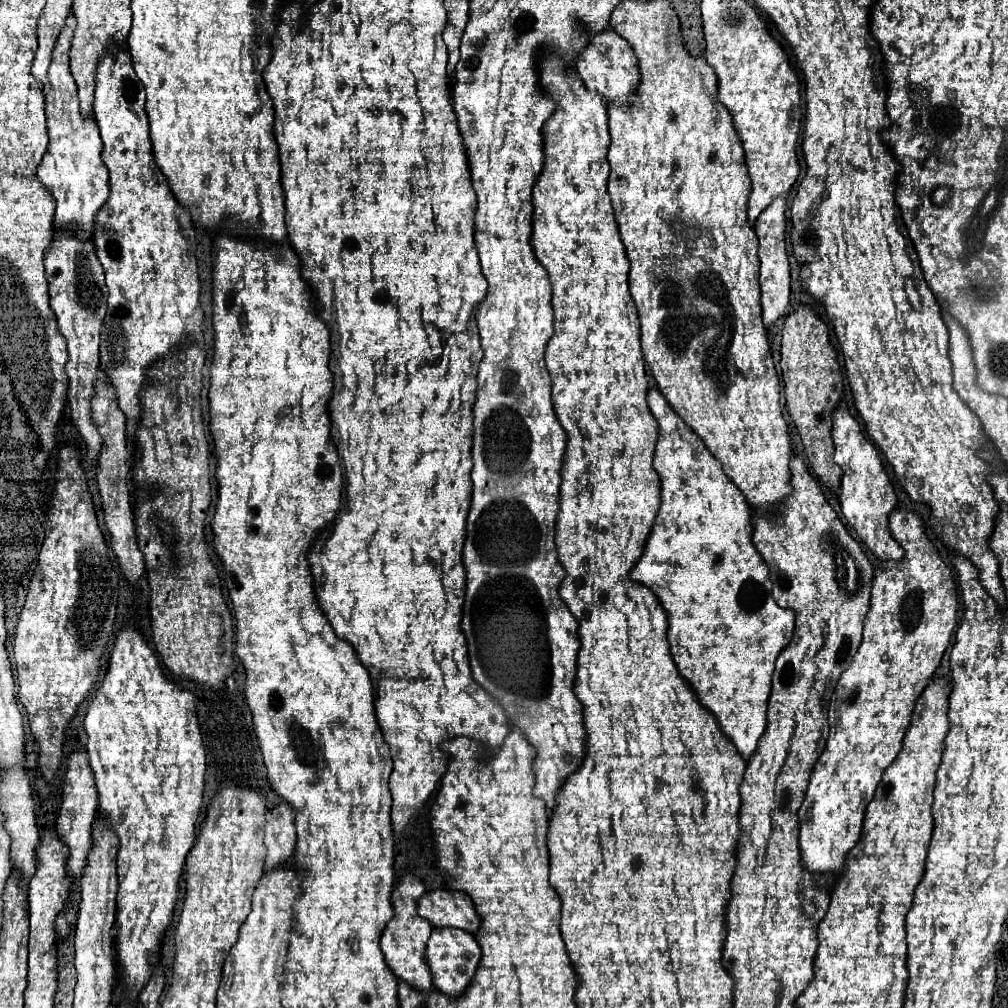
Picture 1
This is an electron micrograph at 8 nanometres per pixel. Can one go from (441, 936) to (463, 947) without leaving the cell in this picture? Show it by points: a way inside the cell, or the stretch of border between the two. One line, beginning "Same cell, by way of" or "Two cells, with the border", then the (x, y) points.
Same cell, by way of (461, 949)

